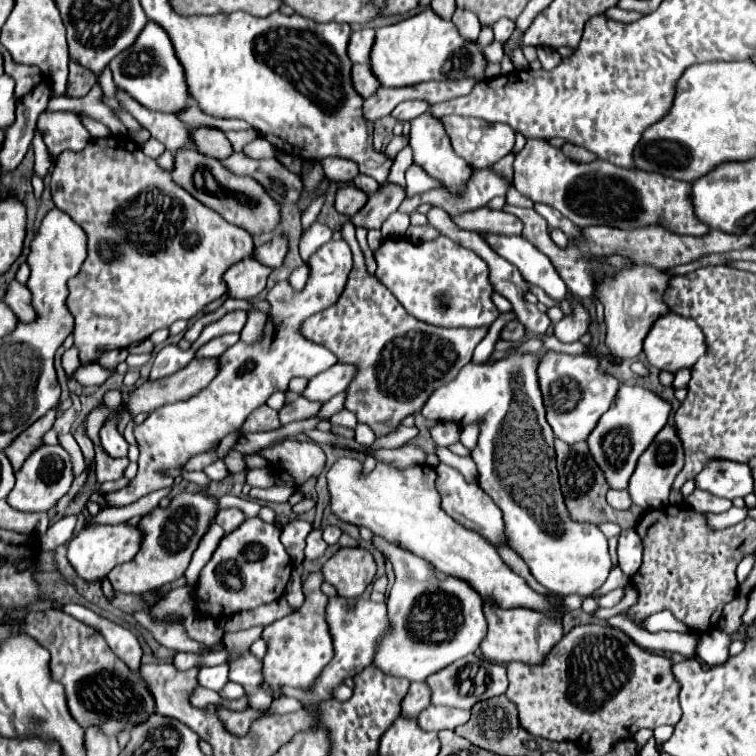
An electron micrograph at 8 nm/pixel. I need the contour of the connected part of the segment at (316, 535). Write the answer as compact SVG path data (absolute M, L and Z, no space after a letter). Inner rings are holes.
M313 528L312 533L309 533L306 538L305 559L314 561L314 559L322 557L327 547L328 545L322 538L322 530L320 528Z

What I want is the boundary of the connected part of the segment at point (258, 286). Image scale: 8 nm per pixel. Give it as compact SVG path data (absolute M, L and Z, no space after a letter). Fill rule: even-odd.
M246 257L224 273L224 283L228 285L226 293L232 299L254 299L266 289L268 275L268 267L252 261L252 257Z

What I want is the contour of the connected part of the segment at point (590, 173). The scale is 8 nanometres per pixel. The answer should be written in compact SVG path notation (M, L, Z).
M528 139L524 149L516 155L514 185L532 201L558 209L580 229L590 225L620 229L660 225L676 235L704 235L708 231L708 225L694 217L690 183L660 173L618 167L608 161L574 163L546 139Z

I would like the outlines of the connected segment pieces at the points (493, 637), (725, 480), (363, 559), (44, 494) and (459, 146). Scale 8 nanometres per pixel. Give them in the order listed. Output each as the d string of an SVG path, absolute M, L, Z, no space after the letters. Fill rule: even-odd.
M484 603L484 615L488 621L488 635L484 637L480 651L484 661L508 665L512 661L520 661L524 665L540 665L548 657L550 649L564 637L562 625L558 621L548 621L542 613L530 609L496 609L496 605Z
M710 459L706 467L694 477L696 487L716 497L736 499L752 493L752 471L746 463Z
M340 547L324 565L322 575L328 583L332 583L340 597L358 597L372 583L376 575L376 561L368 549L362 547Z
M40 445L14 475L16 485L8 493L8 503L18 511L48 511L58 503L58 499L70 489L74 481L70 457L60 445Z
M442 117L454 151L470 163L470 167L484 169L496 159L502 159L514 147L514 131L510 125L488 123L470 117Z

